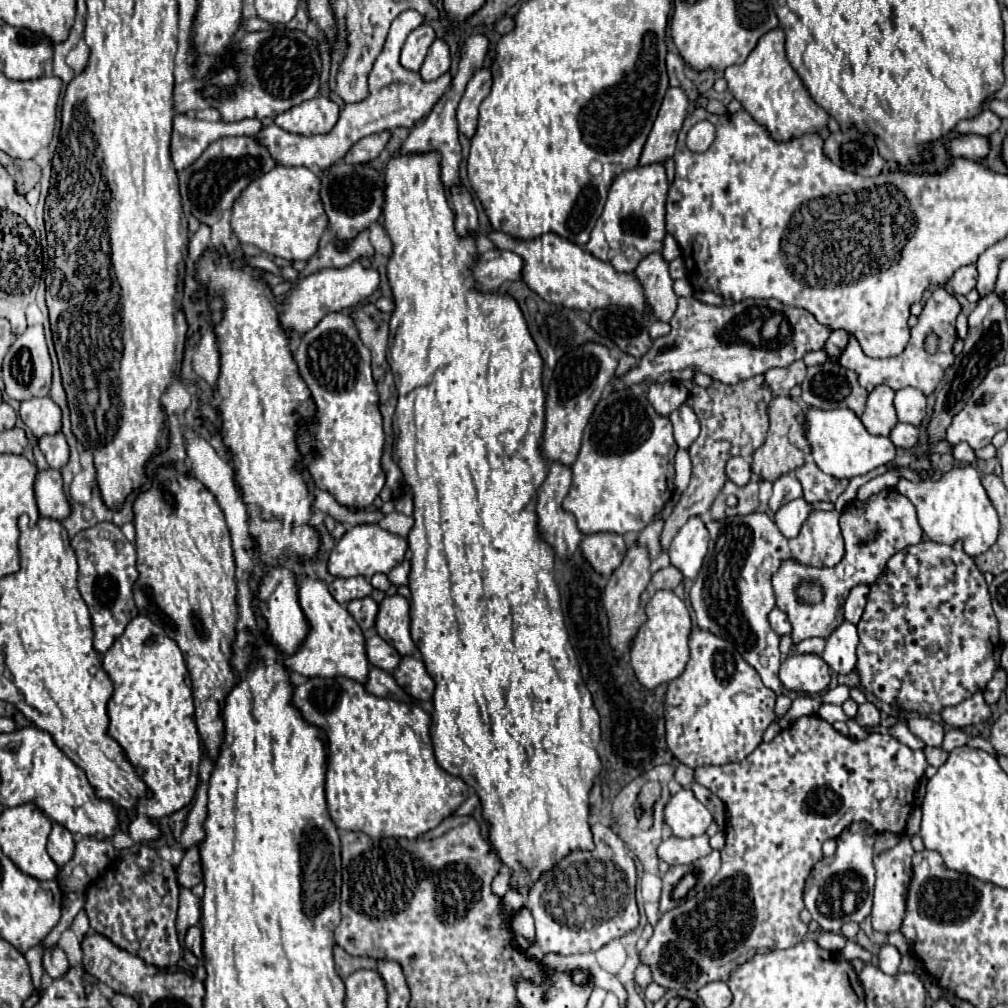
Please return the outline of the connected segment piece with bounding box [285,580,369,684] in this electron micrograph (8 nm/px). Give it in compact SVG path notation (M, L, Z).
M299 582L299 602L309 620L309 634L301 644L295 656L285 658L285 666L293 672L299 672L307 678L331 678L331 676L345 676L355 682L365 684L369 674L369 660L365 652L365 636L359 624L351 618L345 604L339 604L331 598L325 582Z

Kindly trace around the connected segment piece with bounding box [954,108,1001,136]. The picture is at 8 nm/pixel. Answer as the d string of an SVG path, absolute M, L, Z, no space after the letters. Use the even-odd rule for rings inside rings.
M984 108L975 118L960 121L954 130L961 134L974 133L988 136L1000 126L1001 119L990 109Z

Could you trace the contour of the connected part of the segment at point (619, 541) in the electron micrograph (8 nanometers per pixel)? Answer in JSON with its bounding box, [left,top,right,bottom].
[581,532,625,576]

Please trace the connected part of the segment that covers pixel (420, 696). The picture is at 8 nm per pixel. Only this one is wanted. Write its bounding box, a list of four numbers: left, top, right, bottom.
[393,656,435,702]

